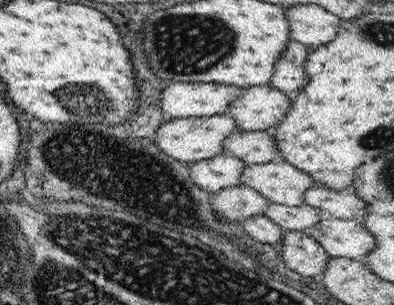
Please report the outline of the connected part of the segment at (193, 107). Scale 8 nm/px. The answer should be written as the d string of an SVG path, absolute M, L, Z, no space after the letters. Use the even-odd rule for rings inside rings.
M172 82L159 96L159 107L171 119L201 118L225 111L244 88L201 82Z

